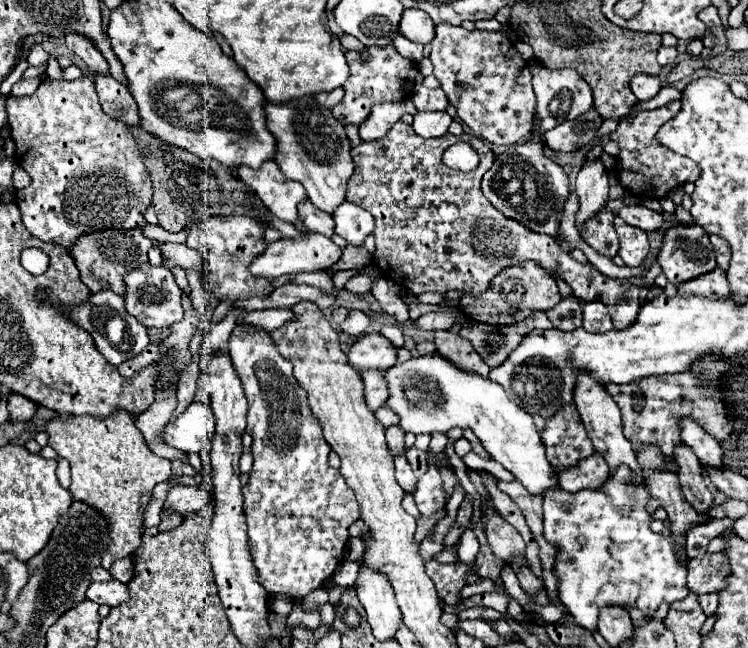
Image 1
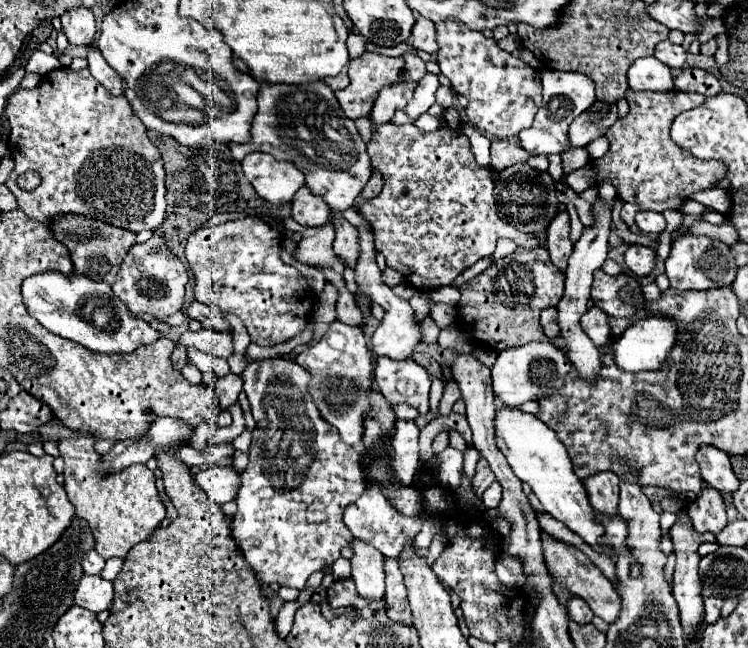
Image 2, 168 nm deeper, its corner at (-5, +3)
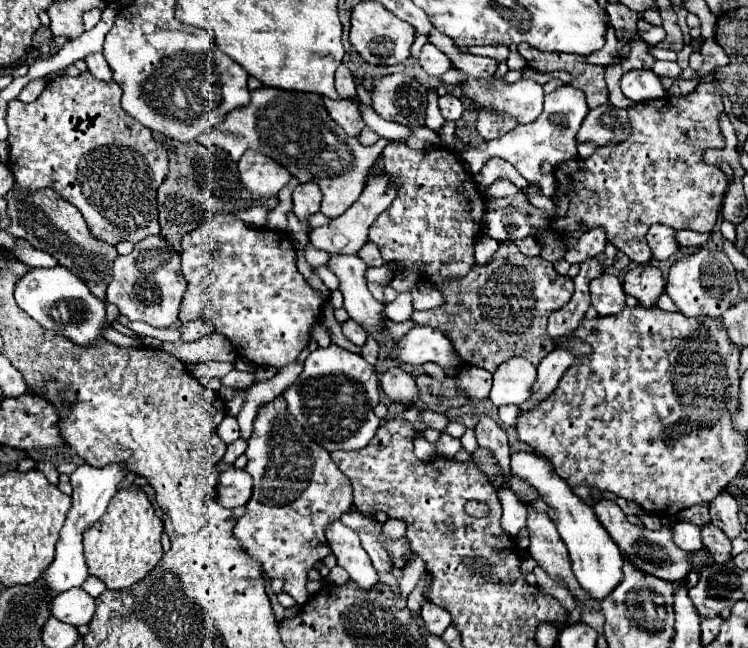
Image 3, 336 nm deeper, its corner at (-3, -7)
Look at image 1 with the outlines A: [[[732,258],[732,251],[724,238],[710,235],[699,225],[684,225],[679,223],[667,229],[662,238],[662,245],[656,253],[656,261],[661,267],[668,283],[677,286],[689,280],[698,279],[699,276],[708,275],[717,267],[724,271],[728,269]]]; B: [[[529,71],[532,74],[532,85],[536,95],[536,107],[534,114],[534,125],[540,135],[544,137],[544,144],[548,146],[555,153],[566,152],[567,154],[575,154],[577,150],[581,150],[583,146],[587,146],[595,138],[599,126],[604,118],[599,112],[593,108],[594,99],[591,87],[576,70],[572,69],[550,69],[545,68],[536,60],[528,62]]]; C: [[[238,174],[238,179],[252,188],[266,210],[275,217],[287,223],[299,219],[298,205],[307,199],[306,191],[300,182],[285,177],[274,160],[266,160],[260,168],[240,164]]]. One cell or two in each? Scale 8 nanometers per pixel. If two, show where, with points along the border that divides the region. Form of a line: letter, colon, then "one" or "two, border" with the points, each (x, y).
A: two, border (710, 235), (709, 241), (715, 252), (715, 260), (718, 266)
B: two, border (591, 106), (577, 117), (564, 119), (542, 135)
C: one

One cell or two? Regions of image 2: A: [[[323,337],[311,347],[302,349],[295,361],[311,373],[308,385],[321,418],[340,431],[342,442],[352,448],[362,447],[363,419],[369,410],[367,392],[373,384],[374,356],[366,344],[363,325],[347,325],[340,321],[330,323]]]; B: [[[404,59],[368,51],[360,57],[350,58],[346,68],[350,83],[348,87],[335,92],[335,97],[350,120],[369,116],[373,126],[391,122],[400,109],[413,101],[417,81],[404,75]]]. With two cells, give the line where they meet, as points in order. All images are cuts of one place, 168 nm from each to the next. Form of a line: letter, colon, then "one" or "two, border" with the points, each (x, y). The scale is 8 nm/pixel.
A: one
B: two, border (404, 75), (401, 79), (385, 85), (378, 92), (373, 100), (369, 115)

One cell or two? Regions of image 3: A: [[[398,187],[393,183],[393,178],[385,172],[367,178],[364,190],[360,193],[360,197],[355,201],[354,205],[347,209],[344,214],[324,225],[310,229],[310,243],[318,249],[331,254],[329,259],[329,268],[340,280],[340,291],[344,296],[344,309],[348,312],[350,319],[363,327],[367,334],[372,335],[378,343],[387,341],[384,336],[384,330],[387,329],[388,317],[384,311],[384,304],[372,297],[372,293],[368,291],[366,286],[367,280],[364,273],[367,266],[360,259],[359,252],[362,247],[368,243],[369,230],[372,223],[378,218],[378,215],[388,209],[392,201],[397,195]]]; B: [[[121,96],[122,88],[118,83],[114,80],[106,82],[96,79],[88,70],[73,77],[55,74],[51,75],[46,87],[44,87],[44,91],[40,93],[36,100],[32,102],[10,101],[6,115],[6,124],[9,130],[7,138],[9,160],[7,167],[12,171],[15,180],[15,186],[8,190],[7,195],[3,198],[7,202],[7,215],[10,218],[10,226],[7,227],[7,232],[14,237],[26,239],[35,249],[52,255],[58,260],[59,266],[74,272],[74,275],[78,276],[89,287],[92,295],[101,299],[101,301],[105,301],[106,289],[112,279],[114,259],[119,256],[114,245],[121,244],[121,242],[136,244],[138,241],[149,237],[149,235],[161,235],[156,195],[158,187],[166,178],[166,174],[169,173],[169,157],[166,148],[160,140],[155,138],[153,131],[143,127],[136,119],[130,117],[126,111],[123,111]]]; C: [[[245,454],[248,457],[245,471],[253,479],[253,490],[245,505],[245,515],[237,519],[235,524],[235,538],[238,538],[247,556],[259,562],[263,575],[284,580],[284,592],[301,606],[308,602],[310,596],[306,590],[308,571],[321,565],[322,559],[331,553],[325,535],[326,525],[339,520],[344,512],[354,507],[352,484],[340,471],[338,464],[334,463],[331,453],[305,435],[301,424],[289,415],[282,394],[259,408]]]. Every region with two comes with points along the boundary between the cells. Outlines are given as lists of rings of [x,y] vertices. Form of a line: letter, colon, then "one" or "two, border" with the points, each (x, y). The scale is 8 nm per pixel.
A: two, border (331, 255), (334, 253), (358, 255)
B: two, border (15, 186), (26, 190), (50, 186), (81, 214), (91, 234), (113, 245)
C: one

